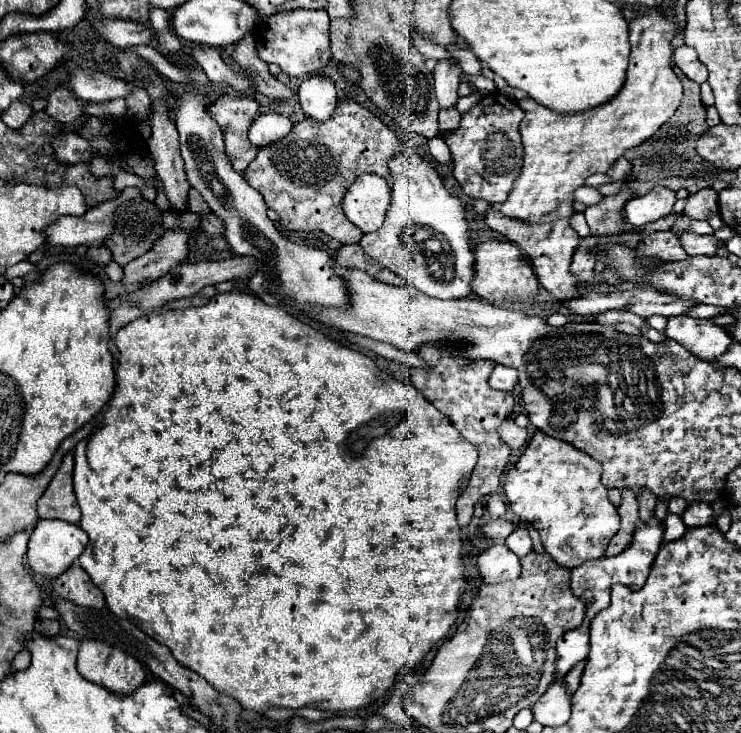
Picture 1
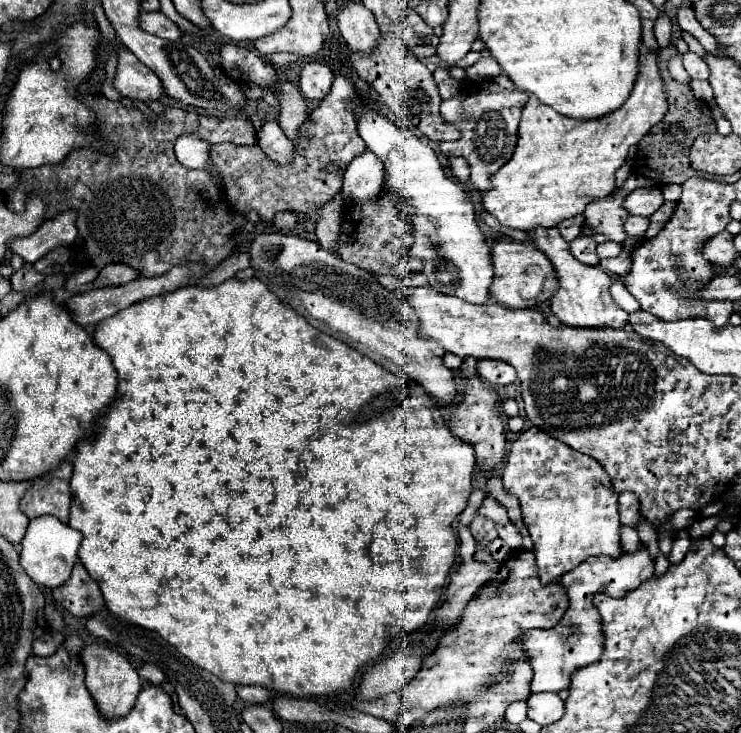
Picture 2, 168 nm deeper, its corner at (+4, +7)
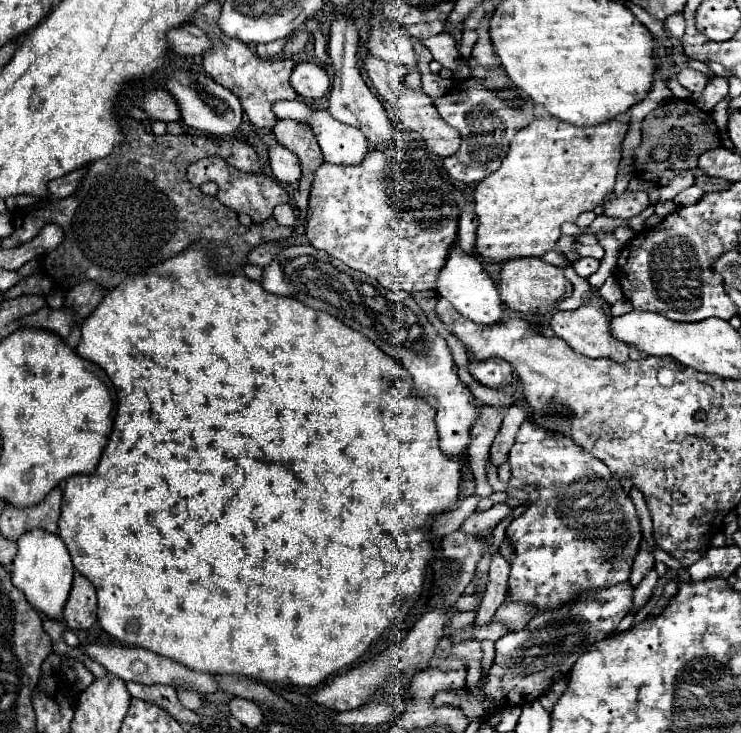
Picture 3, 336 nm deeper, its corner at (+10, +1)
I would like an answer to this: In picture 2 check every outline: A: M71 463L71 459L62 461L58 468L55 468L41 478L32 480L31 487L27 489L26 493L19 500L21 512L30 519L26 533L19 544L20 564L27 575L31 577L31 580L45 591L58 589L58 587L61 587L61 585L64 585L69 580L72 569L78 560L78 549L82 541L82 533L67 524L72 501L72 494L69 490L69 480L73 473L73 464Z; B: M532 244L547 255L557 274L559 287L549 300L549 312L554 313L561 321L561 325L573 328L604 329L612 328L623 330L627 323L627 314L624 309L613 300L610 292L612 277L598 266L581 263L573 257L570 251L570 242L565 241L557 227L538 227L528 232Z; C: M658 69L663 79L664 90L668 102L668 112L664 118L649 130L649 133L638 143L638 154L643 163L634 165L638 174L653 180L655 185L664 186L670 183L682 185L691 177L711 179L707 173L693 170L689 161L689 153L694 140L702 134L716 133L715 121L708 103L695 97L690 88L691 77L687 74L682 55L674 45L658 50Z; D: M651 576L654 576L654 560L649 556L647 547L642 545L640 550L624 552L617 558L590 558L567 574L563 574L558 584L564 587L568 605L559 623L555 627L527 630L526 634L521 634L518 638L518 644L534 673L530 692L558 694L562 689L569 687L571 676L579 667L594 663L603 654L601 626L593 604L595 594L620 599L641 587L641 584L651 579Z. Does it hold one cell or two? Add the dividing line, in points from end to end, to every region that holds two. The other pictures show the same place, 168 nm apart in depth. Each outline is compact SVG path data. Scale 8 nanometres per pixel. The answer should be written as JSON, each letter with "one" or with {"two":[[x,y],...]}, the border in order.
{"A":{"two":[[30,520],[42,514],[51,514],[66,524]]},"B":"one","C":{"two":[[679,54],[674,55],[667,62],[667,70],[675,80],[689,85]]},"D":"one"}

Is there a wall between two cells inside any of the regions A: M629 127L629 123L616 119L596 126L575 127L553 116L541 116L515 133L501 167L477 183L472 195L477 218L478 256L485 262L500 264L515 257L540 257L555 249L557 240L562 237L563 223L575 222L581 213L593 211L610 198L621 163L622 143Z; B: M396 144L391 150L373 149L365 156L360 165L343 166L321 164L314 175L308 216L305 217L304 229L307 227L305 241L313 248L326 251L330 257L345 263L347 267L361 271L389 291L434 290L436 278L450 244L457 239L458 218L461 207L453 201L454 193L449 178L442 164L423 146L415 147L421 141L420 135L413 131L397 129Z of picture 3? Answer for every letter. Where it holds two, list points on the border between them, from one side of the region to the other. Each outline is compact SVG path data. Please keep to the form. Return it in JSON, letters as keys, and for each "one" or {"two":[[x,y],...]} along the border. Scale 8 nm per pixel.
{"A":"one","B":"one"}

